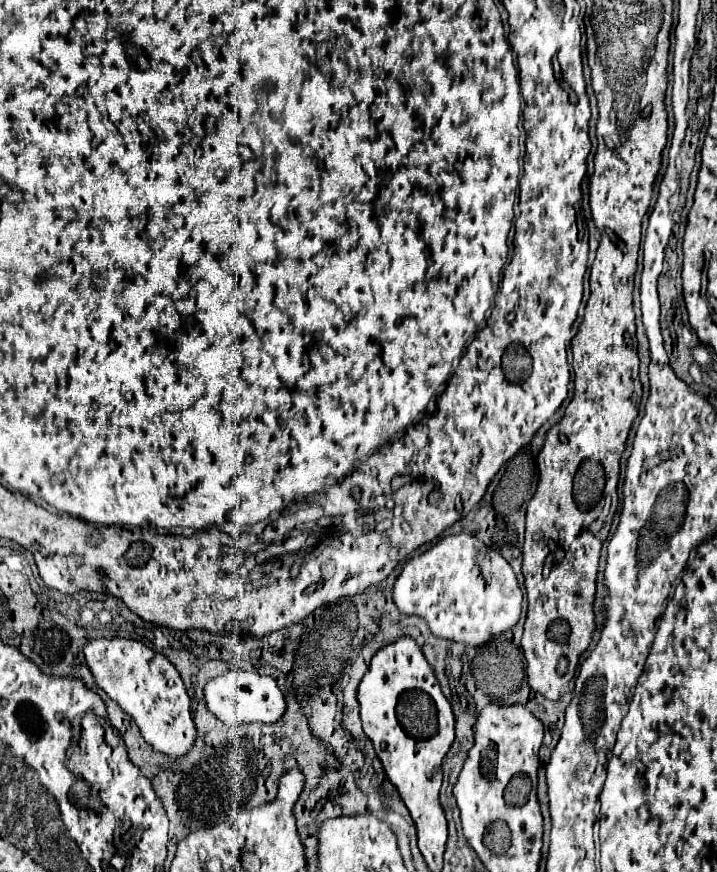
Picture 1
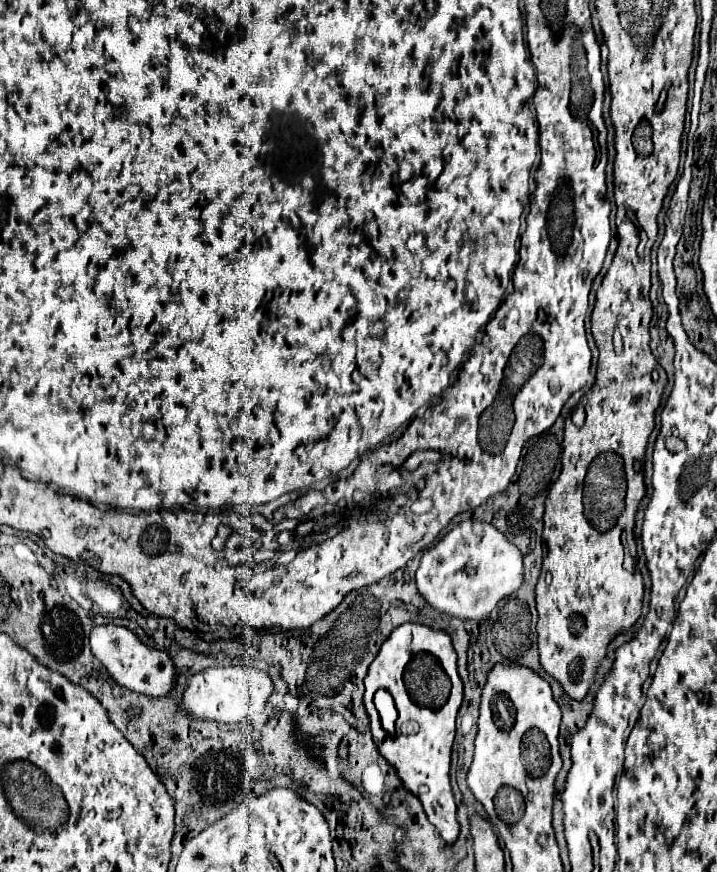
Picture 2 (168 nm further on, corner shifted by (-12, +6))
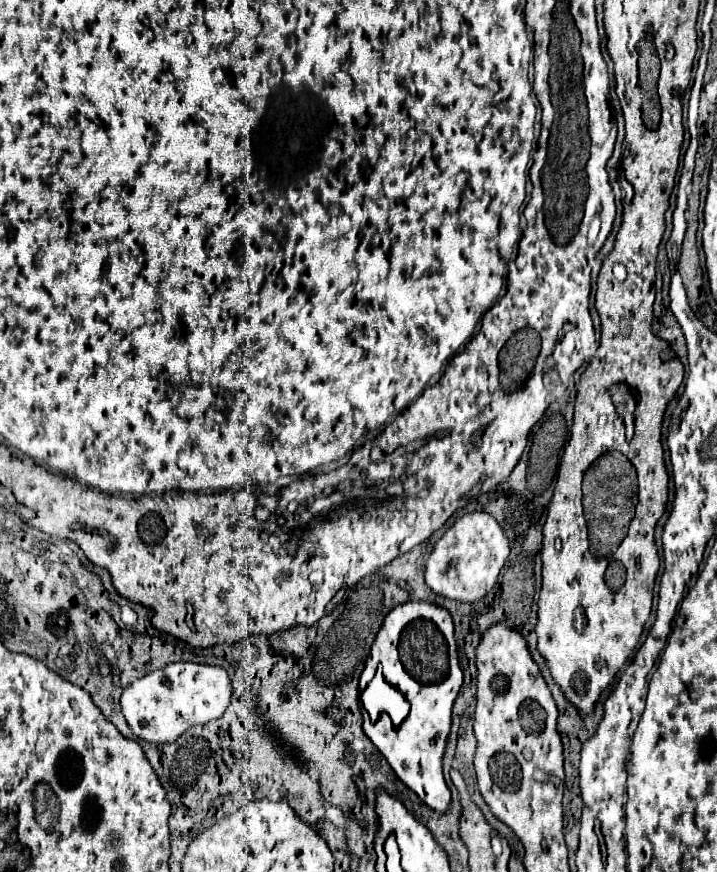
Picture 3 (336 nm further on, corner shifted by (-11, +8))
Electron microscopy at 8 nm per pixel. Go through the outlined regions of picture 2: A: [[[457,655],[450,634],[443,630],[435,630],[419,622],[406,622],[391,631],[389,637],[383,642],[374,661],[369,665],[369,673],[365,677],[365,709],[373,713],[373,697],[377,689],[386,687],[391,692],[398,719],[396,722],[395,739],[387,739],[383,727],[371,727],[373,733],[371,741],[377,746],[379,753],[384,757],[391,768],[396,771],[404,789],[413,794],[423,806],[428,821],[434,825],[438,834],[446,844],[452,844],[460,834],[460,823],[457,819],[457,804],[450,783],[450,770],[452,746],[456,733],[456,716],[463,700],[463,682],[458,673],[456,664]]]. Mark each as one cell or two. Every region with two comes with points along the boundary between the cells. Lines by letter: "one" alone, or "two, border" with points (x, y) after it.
A: one

